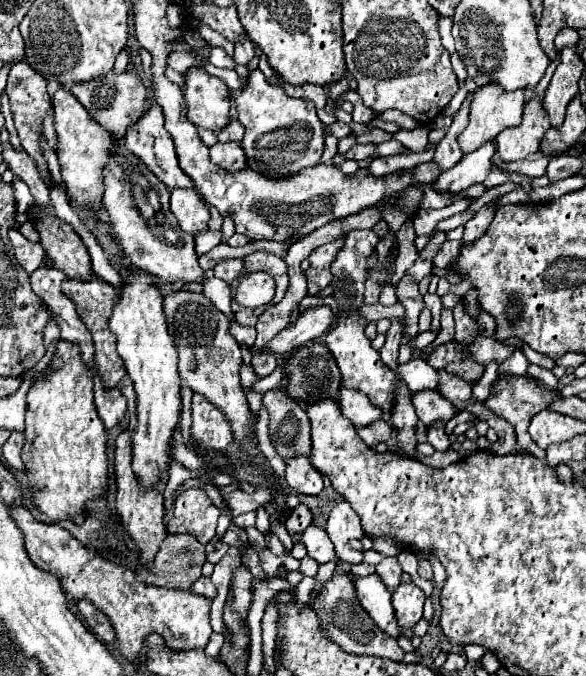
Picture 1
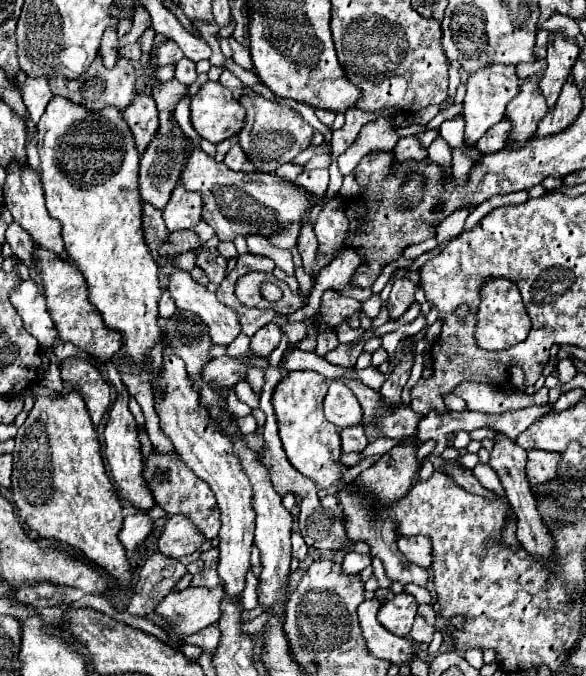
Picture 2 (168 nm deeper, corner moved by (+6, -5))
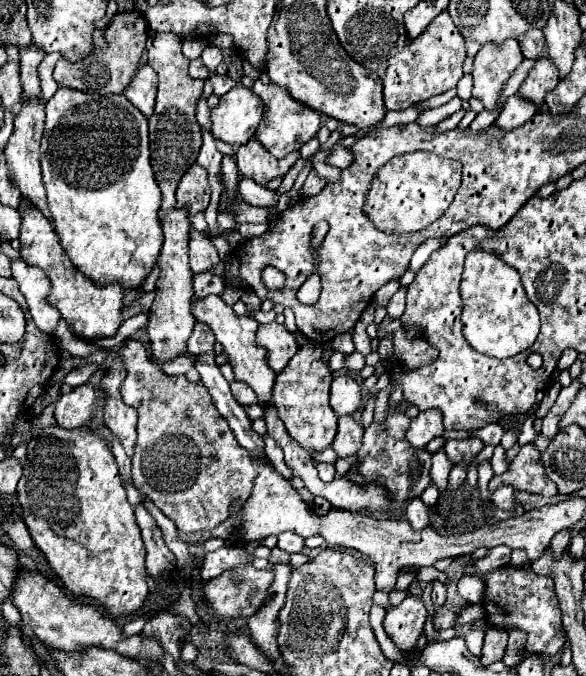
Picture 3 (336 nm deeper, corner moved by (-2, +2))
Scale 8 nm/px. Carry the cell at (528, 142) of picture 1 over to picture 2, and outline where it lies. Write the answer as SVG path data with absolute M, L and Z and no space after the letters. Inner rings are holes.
M524 82L520 86L520 94L508 102L508 118L512 122L512 132L508 142L512 144L524 144L528 138L534 136L538 122L546 116L548 106L546 98L540 92L540 86L536 82Z

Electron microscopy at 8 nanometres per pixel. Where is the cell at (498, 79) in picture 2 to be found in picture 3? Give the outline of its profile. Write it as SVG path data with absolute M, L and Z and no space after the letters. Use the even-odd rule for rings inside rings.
M508 39L504 47L482 47L474 57L474 87L472 95L478 97L486 111L500 109L500 93L516 71L516 67L524 61L520 45L516 39Z

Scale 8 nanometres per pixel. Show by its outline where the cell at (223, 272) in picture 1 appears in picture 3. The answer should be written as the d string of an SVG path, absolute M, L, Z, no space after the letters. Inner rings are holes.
M192 229L192 235L190 235L190 267L192 267L192 273L208 271L216 265L220 265L218 249L214 247L214 243L208 239L206 233Z

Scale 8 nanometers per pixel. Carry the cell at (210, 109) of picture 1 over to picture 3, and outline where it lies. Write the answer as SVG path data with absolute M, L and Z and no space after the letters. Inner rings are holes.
M238 83L226 95L222 95L220 103L210 111L210 131L224 143L242 145L256 133L260 117L260 99L242 83Z

